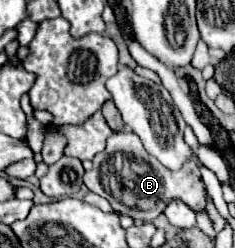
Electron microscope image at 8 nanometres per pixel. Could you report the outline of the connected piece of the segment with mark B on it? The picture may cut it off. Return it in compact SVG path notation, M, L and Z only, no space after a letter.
M123 128L121 132L113 132L109 136L107 148L95 156L93 168L83 176L83 184L99 196L103 196L103 190L111 192L113 196L103 198L107 198L115 210L133 216L133 220L149 222L157 218L165 204L173 198L181 198L191 210L205 210L205 184L201 180L197 162L197 158L189 160L181 170L171 172L143 148L137 134L133 134L129 128Z

